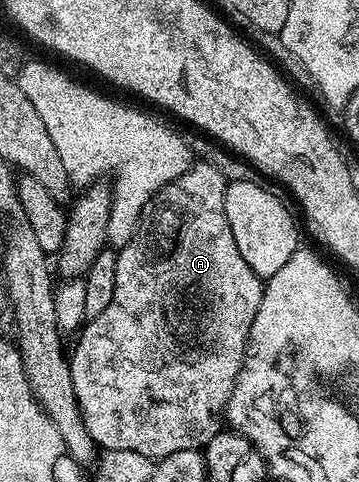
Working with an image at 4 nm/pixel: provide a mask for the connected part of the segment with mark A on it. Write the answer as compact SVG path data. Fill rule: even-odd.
M195 161L176 180L149 195L147 202L150 203L143 208L142 214L140 210L136 229L121 243L122 250L117 251L116 286L112 288L112 300L108 303L108 308L100 312L100 316L89 319L81 327L77 335L78 343L75 344L74 350L72 346L68 354L72 388L76 392L84 428L88 428L88 436L92 436L95 447L102 450L140 452L140 456L157 460L172 456L181 450L201 451L208 444L208 440L212 440L212 436L218 434L218 418L220 422L220 415L225 411L234 381L242 367L242 358L246 354L246 338L250 335L252 320L260 308L264 289L263 279L259 278L256 272L252 272L252 268L248 268L244 256L240 256L236 248L236 240L232 240L232 228L228 228L228 216L224 208L227 185L228 178L225 178L212 163Z

